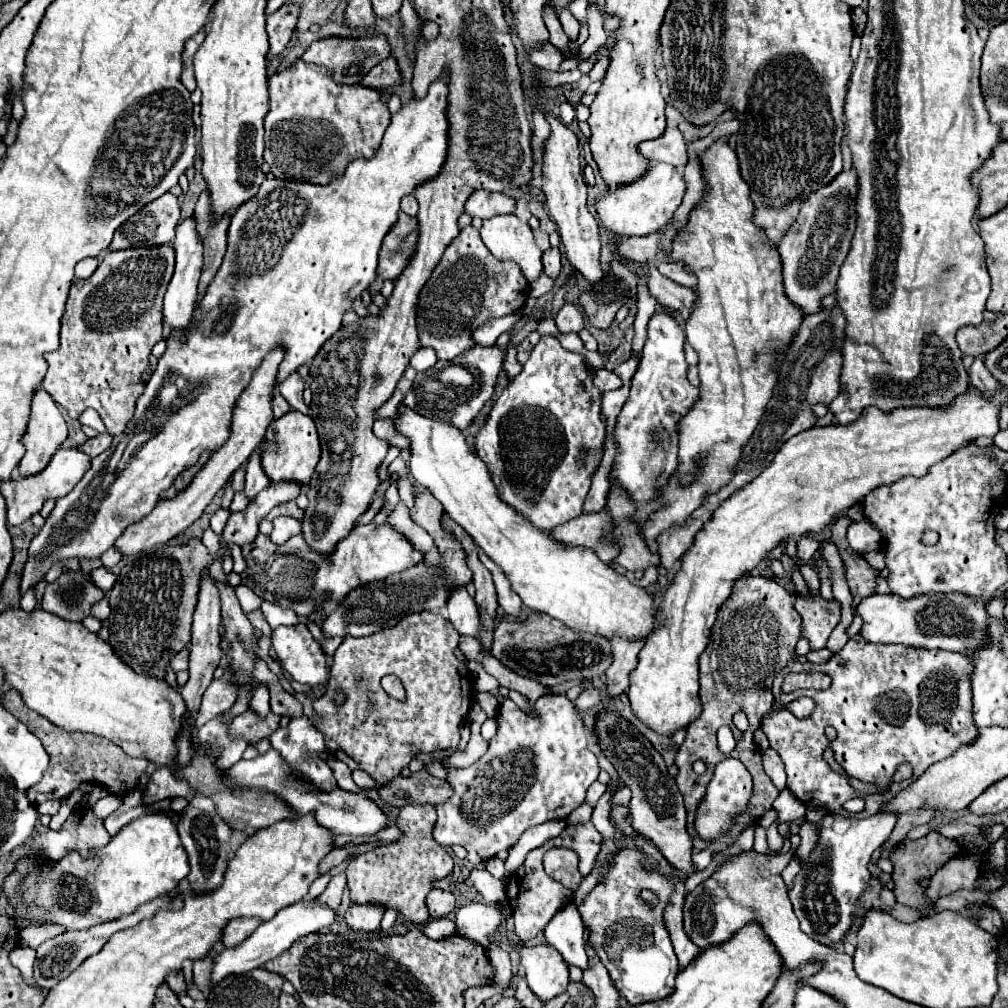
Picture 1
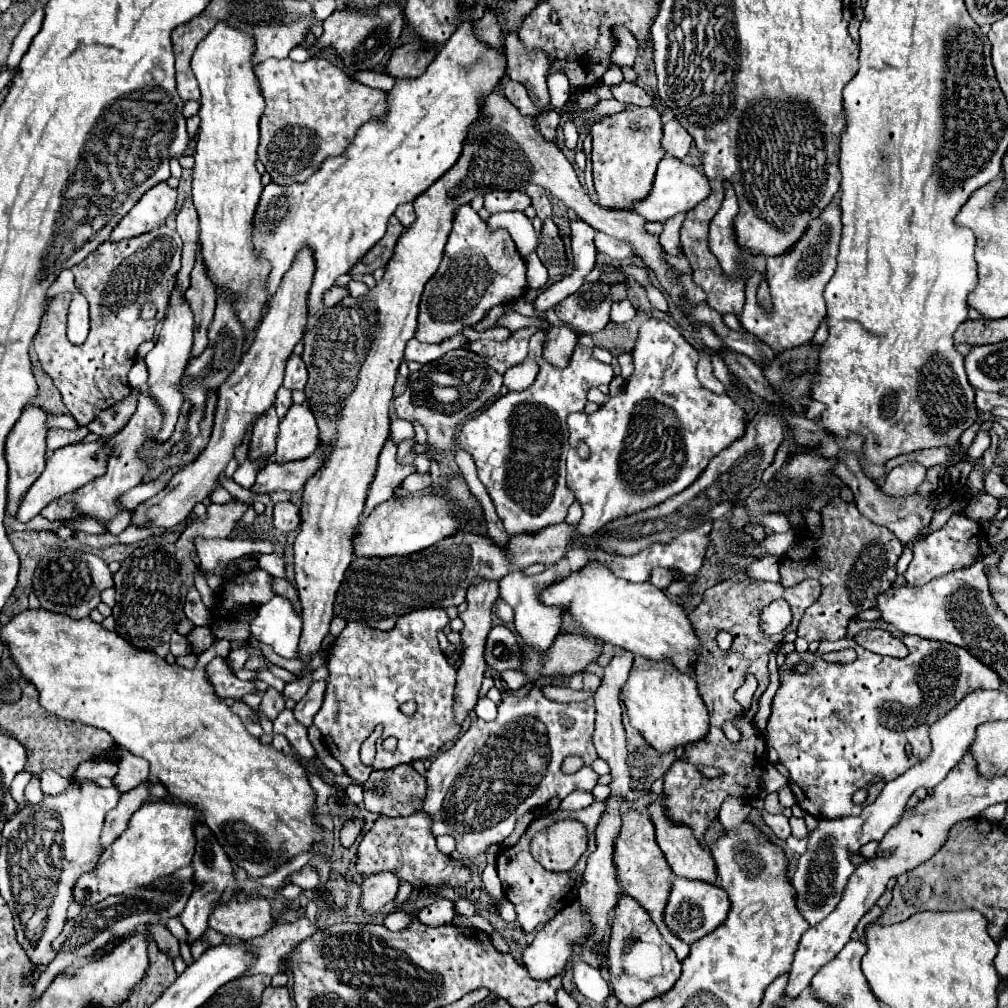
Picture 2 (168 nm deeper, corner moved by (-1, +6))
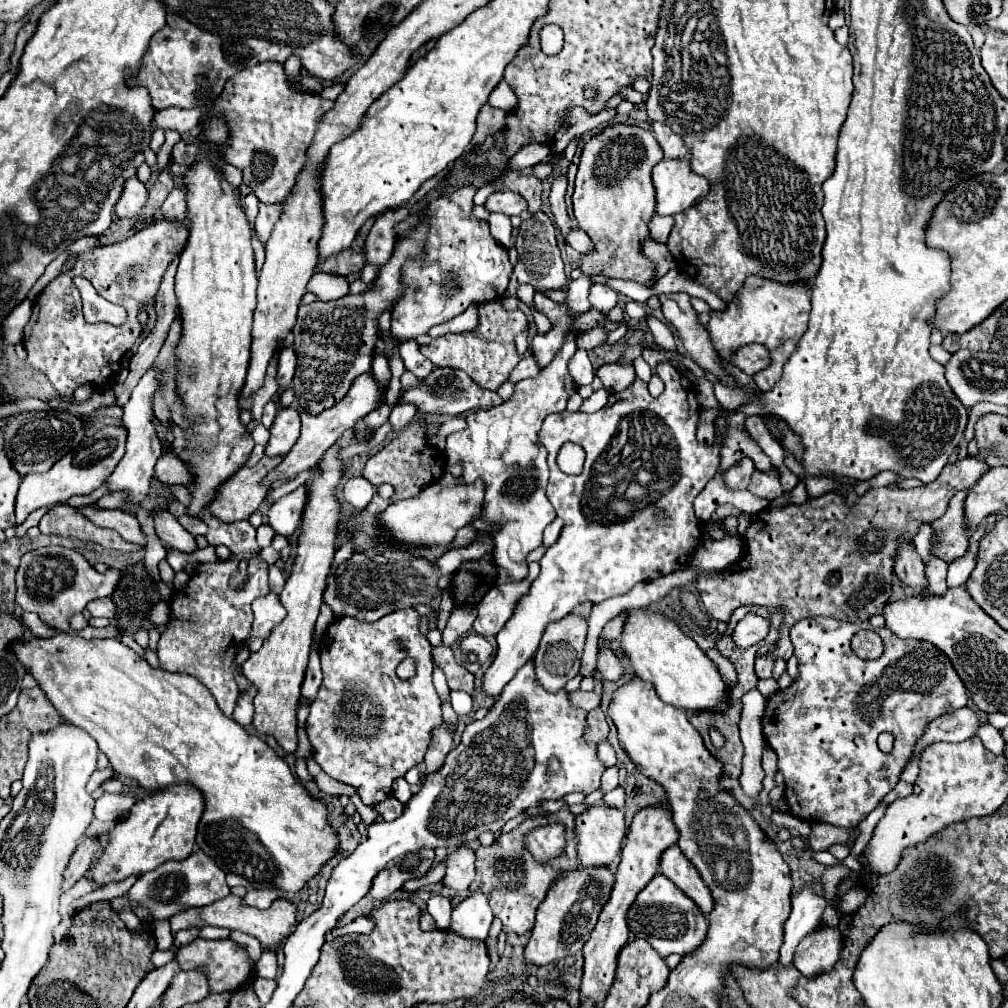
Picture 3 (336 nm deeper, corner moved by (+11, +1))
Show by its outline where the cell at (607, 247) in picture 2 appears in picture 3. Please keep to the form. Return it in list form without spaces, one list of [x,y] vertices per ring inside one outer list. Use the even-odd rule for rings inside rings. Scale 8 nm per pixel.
[[[574,228],[566,240],[568,240],[568,244],[570,244],[576,252],[580,252],[580,254],[590,254],[590,252],[592,252],[592,240],[590,240],[588,234],[584,234],[584,230],[580,230],[580,228]]]

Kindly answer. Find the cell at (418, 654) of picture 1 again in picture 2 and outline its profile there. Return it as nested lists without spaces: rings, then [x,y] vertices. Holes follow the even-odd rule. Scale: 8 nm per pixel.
[[[430,607],[430,609],[420,609],[420,611],[406,613],[404,617],[400,617],[400,619],[396,621],[394,629],[390,629],[390,631],[378,631],[378,629],[372,629],[372,627],[360,623],[360,621],[348,621],[348,625],[344,627],[344,631],[336,637],[336,641],[334,641],[330,653],[328,653],[328,667],[330,667],[328,689],[326,689],[326,695],[324,695],[322,709],[320,709],[320,711],[316,713],[316,717],[314,717],[314,725],[322,731],[322,739],[324,739],[326,749],[330,751],[330,755],[342,763],[346,775],[350,775],[356,783],[362,785],[362,783],[368,779],[368,775],[370,775],[372,771],[376,771],[376,769],[386,769],[386,771],[388,771],[388,769],[394,769],[394,767],[398,767],[398,765],[402,765],[402,763],[432,759],[434,755],[438,755],[440,747],[444,747],[446,743],[450,743],[450,741],[454,741],[454,739],[458,737],[460,731],[456,729],[456,725],[452,725],[452,703],[454,703],[452,693],[454,693],[454,683],[456,683],[456,669],[454,669],[452,665],[448,665],[448,661],[446,661],[446,657],[444,657],[444,653],[442,653],[442,649],[440,649],[440,645],[438,645],[438,635],[436,635],[436,633],[438,633],[440,629],[444,629],[448,623],[450,623],[450,619],[448,619],[448,615],[446,615],[444,609],[440,609],[440,607]],[[406,701],[416,701],[416,705],[418,705],[416,713],[410,715],[410,717],[404,715],[404,713],[398,709],[398,707],[400,707],[402,703],[406,703]],[[378,723],[384,727],[384,733],[382,733],[382,737],[380,737],[378,743],[376,743],[376,759],[374,759],[374,763],[372,763],[372,771],[370,771],[370,765],[364,765],[364,763],[360,761],[360,745],[362,745],[364,739],[374,731],[374,727],[376,727]],[[386,737],[396,737],[396,739],[398,739],[398,747],[396,747],[394,751],[386,751],[386,749],[382,747],[382,741],[384,741]]]

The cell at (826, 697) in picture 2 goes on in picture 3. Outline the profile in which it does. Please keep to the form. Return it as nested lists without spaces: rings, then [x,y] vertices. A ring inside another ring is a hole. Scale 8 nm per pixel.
[[[804,618],[800,622],[796,622],[796,626],[792,626],[790,630],[790,640],[794,644],[794,656],[798,658],[800,662],[800,674],[798,678],[784,690],[776,690],[770,698],[768,698],[768,704],[766,704],[766,712],[764,712],[764,720],[762,720],[762,728],[764,728],[764,736],[766,736],[766,742],[768,746],[776,752],[778,756],[778,772],[784,774],[786,778],[786,792],[784,792],[784,800],[788,804],[788,810],[790,814],[794,814],[796,818],[800,820],[808,820],[808,822],[826,822],[826,824],[834,824],[834,826],[842,826],[842,828],[856,828],[878,804],[880,800],[896,786],[896,782],[900,780],[900,772],[904,768],[904,764],[908,762],[910,754],[912,754],[912,746],[914,742],[920,738],[920,734],[924,732],[926,724],[932,722],[934,718],[950,712],[950,710],[956,710],[956,708],[962,708],[966,706],[968,702],[968,690],[964,686],[964,682],[960,680],[960,676],[956,674],[950,658],[938,650],[936,646],[932,646],[930,642],[924,642],[924,640],[902,640],[898,636],[894,636],[888,628],[876,628],[874,632],[884,640],[884,654],[882,658],[878,660],[860,660],[852,648],[850,648],[850,638],[862,630],[862,628],[874,628],[870,622],[858,622],[858,624],[852,624],[852,622],[840,622],[840,620],[834,620],[834,618]],[[882,732],[890,732],[894,736],[894,750],[890,754],[884,754],[878,744],[876,744],[876,738],[882,734]]]

